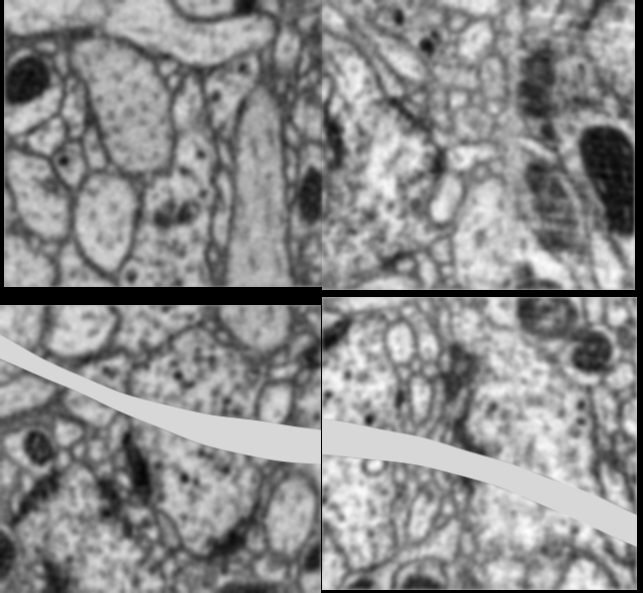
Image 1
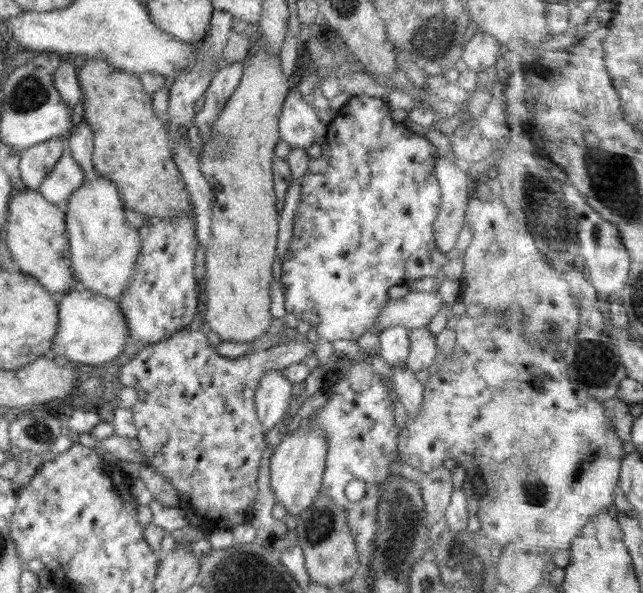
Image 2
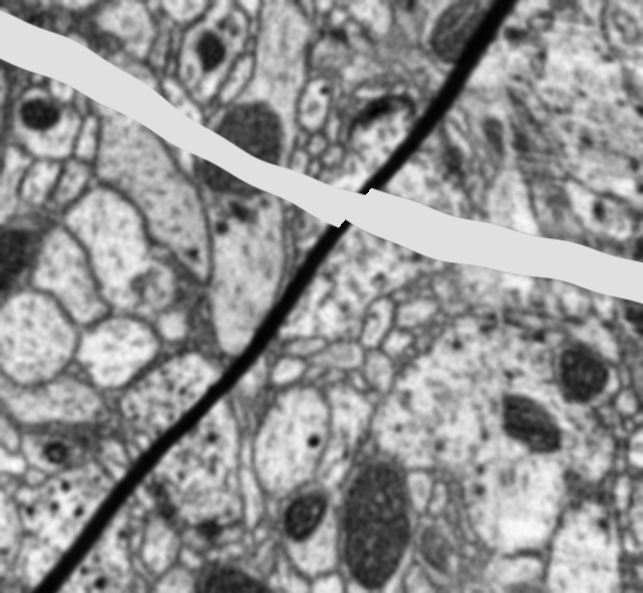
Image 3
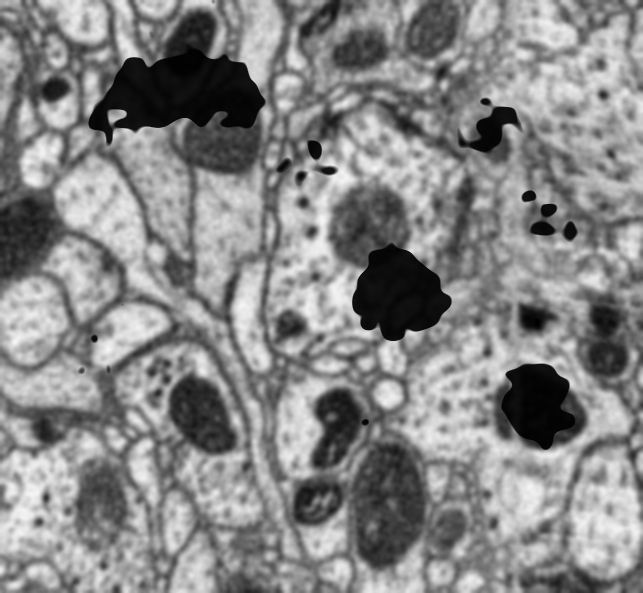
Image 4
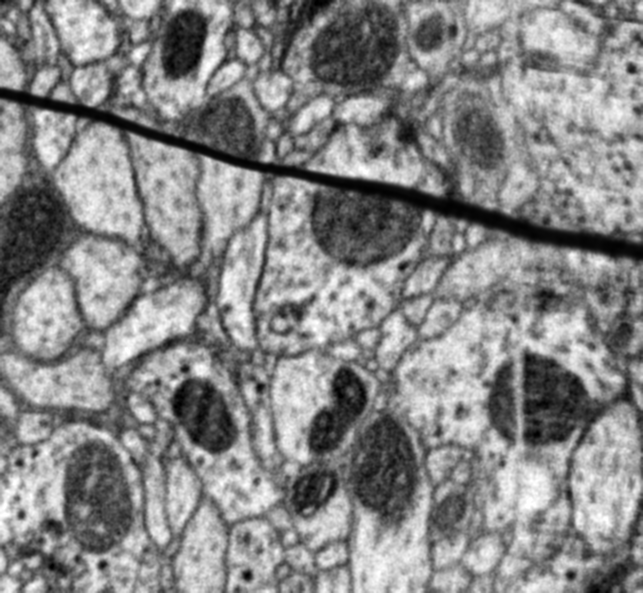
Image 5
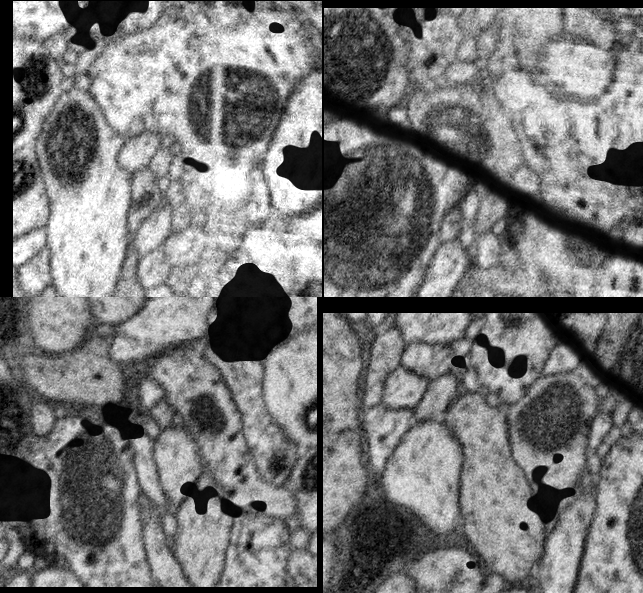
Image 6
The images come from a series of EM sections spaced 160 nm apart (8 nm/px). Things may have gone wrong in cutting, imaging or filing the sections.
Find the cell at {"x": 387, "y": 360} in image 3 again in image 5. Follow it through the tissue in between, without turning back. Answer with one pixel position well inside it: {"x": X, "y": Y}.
{"x": 396, "y": 335}

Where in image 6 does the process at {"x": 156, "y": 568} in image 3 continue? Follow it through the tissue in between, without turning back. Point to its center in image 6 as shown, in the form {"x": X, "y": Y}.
{"x": 178, "y": 459}

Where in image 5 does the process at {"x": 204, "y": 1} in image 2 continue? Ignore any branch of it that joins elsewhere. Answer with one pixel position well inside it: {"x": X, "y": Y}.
{"x": 140, "y": 0}

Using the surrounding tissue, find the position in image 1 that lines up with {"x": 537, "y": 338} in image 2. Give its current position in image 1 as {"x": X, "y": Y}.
{"x": 535, "y": 320}

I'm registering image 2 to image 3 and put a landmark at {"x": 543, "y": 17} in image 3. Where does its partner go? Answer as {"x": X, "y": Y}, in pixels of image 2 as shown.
{"x": 556, "y": 51}

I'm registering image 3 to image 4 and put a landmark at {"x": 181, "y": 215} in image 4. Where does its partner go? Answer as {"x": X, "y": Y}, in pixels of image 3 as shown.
{"x": 193, "y": 235}

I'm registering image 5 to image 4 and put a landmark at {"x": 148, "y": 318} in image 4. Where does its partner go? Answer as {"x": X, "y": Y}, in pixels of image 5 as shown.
{"x": 150, "y": 311}

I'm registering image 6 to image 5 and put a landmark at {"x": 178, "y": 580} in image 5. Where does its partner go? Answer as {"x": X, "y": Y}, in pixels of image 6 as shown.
{"x": 175, "y": 575}

